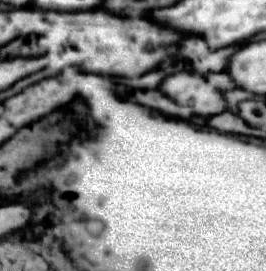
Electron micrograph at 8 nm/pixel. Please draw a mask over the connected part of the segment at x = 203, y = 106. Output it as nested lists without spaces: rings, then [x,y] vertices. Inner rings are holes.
[[[177,72],[171,74],[163,84],[161,90],[173,98],[181,106],[189,106],[195,114],[213,116],[227,110],[227,102],[223,92],[209,84],[197,72]]]

